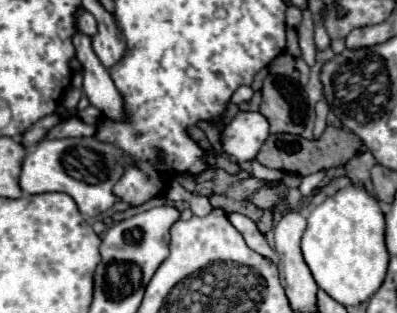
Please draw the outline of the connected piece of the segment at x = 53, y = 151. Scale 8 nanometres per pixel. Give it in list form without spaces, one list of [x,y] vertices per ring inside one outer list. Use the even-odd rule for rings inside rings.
[[[93,136],[41,140],[23,160],[19,186],[27,194],[65,192],[77,202],[83,216],[97,216],[117,202],[111,188],[121,178],[125,162],[127,156],[119,148],[99,142]]]

